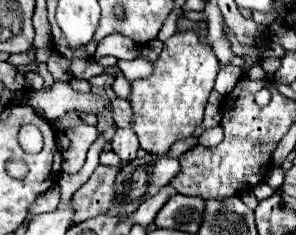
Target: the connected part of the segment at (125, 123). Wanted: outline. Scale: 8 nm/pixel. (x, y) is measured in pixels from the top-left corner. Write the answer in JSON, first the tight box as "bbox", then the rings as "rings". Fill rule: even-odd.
{"bbox":[106,86,132,128],"rings":[[[106,86],[106,92],[112,100],[112,108],[114,108],[114,122],[119,128],[131,128],[132,127],[132,108],[128,106],[128,102],[124,100],[116,100],[116,96],[112,94],[112,90],[108,90]]]}

